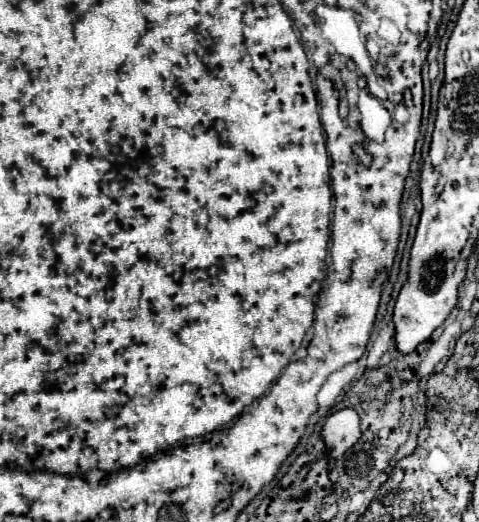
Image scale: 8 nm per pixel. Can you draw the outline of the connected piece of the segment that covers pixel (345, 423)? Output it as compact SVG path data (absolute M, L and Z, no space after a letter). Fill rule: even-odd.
M343 408L339 412L333 412L325 420L321 436L323 436L323 442L327 446L329 458L331 460L341 458L361 438L359 414L351 408Z

